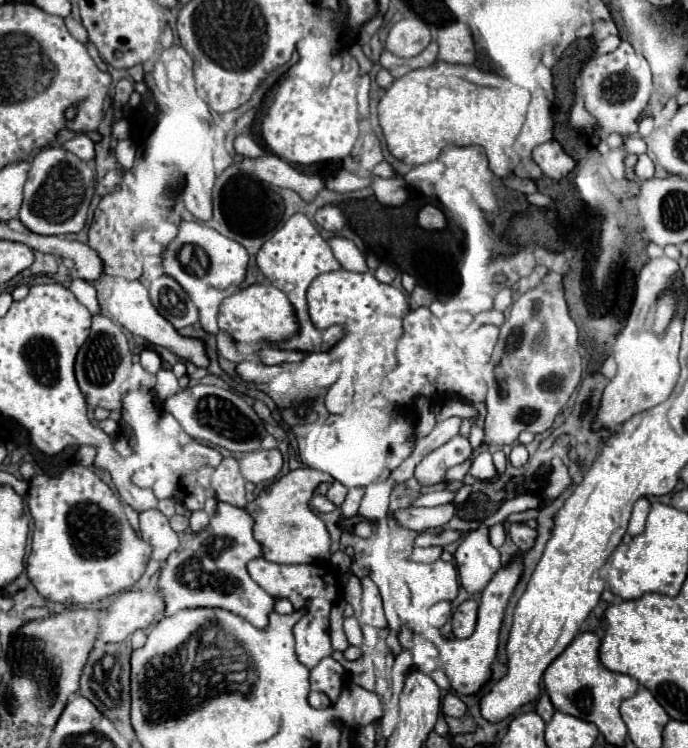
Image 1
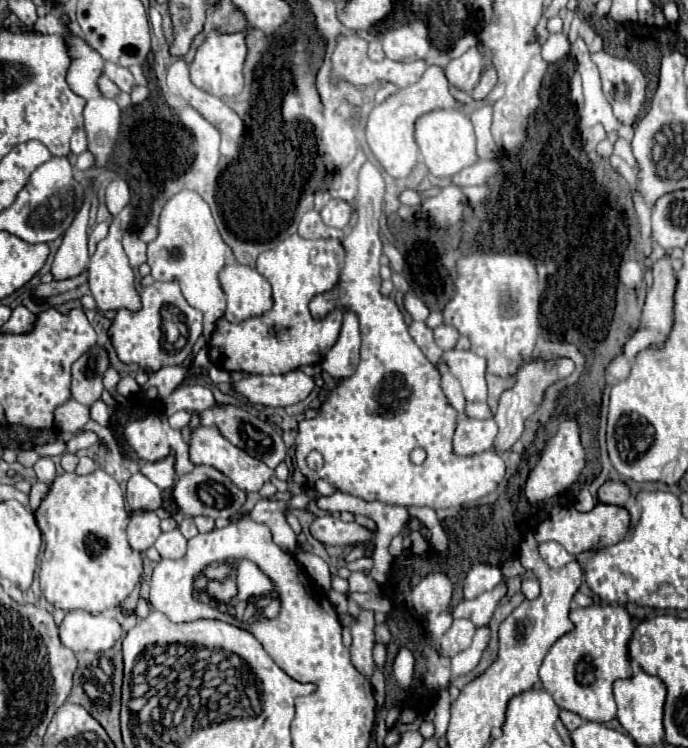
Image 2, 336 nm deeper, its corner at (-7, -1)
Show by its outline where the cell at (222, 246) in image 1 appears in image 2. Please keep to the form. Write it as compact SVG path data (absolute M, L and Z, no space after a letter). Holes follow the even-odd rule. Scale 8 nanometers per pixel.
M179 192L175 196L171 196L163 208L161 208L161 216L159 216L159 226L157 226L157 238L153 242L147 244L147 264L151 266L151 276L159 282L171 282L177 280L185 300L203 312L203 336L205 340L211 338L211 332L215 328L215 322L225 314L225 292L219 286L219 270L225 266L225 262L231 258L231 248L223 242L211 210L207 206L207 202L197 194L197 192Z

